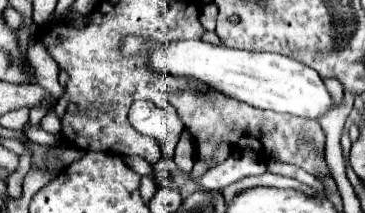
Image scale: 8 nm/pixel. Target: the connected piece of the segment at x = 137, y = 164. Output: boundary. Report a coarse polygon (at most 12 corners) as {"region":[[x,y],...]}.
{"region":[[126,157],[126,165],[140,175],[152,175],[154,167],[142,157]]}

